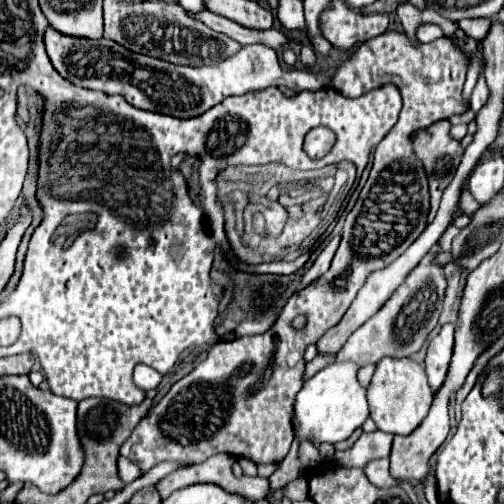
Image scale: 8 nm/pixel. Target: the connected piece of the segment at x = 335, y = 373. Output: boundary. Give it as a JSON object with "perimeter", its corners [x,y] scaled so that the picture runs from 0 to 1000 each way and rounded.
{"perimeter":[[[665,716],[625,740],[601,772],[589,780],[585,831],[589,863],[597,875],[633,875],[633,879],[673,879],[696,867],[732,827],[732,808],[724,792],[724,772],[708,756],[712,724],[696,716]]]}

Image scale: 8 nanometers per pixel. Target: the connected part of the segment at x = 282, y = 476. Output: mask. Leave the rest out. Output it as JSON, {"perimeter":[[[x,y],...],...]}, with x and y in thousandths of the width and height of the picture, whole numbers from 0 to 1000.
{"perimeter":[[[585,863],[577,889],[565,909],[558,915],[554,931],[550,931],[534,948],[538,970],[528,980],[526,990],[538,986],[544,974],[565,964],[599,938],[601,929],[591,909],[593,883],[593,873],[589,863]]]}

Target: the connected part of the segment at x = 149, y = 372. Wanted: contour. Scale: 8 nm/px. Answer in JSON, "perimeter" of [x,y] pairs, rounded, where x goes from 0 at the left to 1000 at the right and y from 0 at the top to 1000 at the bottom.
{"perimeter":[[[272,724],[264,752],[268,752],[268,764],[280,772],[308,772],[319,756],[319,740],[312,740],[308,732],[300,732],[292,724]]]}

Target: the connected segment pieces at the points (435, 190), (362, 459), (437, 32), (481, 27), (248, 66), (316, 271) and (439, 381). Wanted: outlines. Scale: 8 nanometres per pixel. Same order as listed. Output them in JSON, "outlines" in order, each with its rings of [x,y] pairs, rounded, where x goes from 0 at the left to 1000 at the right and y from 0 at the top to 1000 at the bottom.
{"outlines":[[[[871,240],[859,252],[835,256],[827,260],[827,268],[819,268],[819,292],[827,300],[827,312],[843,323],[855,379],[855,419],[847,442],[859,438],[875,387],[883,371],[895,363],[923,300],[915,284],[895,272],[891,256],[891,240]]],[[[760,855],[720,859],[696,891],[665,899],[665,919],[677,927],[724,927],[724,919],[736,911],[772,907],[776,875],[780,867],[764,863]]],[[[847,50],[847,54],[827,58],[827,77],[835,85],[855,85],[855,81],[863,81],[871,73],[879,73],[879,62],[867,50]]],[[[962,36],[917,38],[909,50],[927,71],[944,79],[958,79],[970,62],[974,40]]],[[[93,54],[85,81],[89,81],[93,109],[105,133],[113,137],[113,145],[121,153],[137,153],[145,169],[169,173],[169,177],[192,177],[212,188],[240,188],[272,216],[308,220],[308,224],[323,224],[355,236],[395,232],[450,192],[486,188],[494,181],[526,177],[538,169],[546,173],[565,169],[589,185],[657,173],[653,153],[617,145],[613,137],[562,141],[546,97],[522,85],[478,93],[462,113],[438,121],[438,129],[371,133],[371,129],[343,129],[319,117],[260,105],[216,77],[196,77],[196,81],[133,77],[129,69],[113,69],[113,62],[105,62],[101,54]]],[[[677,464],[667,466],[655,480],[649,484],[649,490],[637,498],[637,506],[629,510],[629,518],[621,522],[621,530],[601,546],[601,554],[597,554],[597,562],[589,565],[589,573],[585,573],[585,581],[589,577],[597,577],[601,569],[609,569],[613,562],[621,562],[625,554],[633,554],[649,534],[653,534],[653,526],[657,526],[657,514],[661,514],[661,506],[665,506],[665,498],[673,488],[677,476]]],[[[887,641],[879,645],[875,661],[851,681],[843,708],[843,736],[859,780],[867,780],[887,752],[895,704],[899,704],[899,645]]]]}

